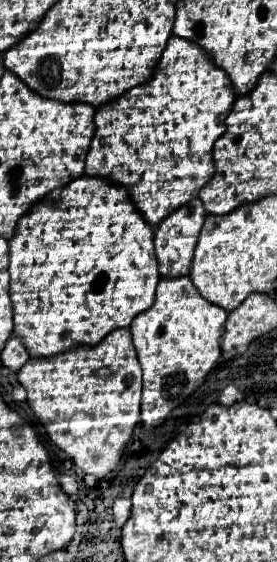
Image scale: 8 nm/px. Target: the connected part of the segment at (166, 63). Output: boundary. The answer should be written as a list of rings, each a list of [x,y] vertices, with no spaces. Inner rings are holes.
[[[171,36],[159,64],[155,66],[153,78],[147,84],[131,88],[117,100],[97,108],[97,130],[85,160],[85,174],[107,178],[111,184],[127,188],[137,212],[141,212],[145,222],[155,228],[171,212],[197,198],[199,190],[213,178],[213,144],[227,130],[225,118],[221,116],[231,112],[233,102],[235,92],[225,72],[221,72],[221,68],[217,68],[209,56],[197,48],[197,44],[191,40],[181,40],[179,36]]]

